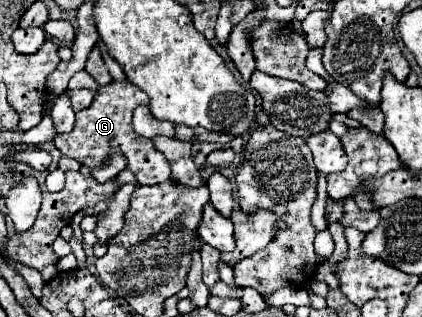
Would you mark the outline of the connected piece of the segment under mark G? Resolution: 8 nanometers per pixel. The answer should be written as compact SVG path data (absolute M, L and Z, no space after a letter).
M119 81L119 83L109 83L105 87L99 87L97 97L93 99L93 105L89 105L89 109L83 109L77 113L73 131L59 133L55 137L55 141L53 141L55 147L63 155L77 159L81 165L85 165L89 169L105 165L105 161L109 161L109 153L113 149L121 149L121 153L125 153L125 159L127 159L127 169L131 173L135 173L139 185L157 185L157 183L167 181L171 177L167 159L153 149L153 143L149 139L145 139L133 131L131 113L137 107L137 103L147 105L149 97L129 81Z

